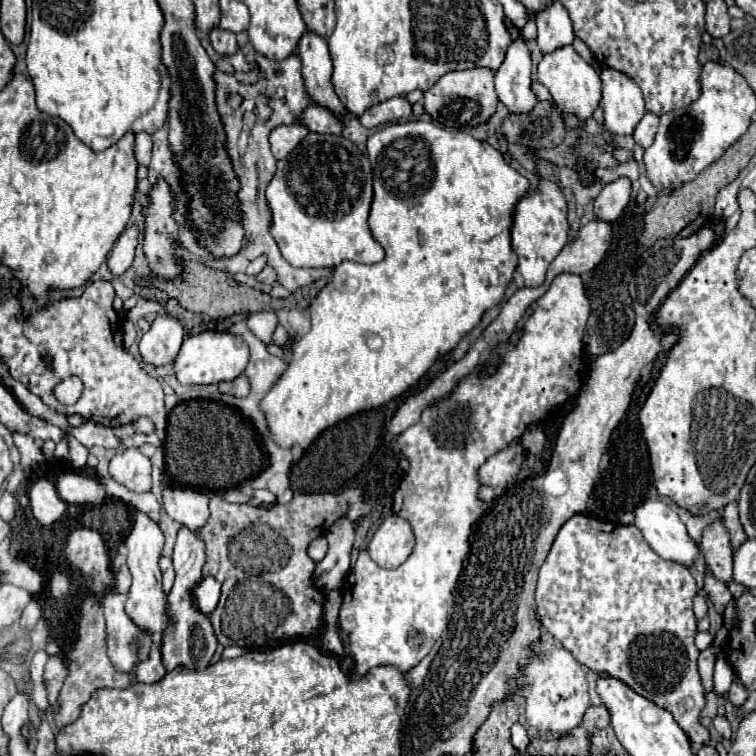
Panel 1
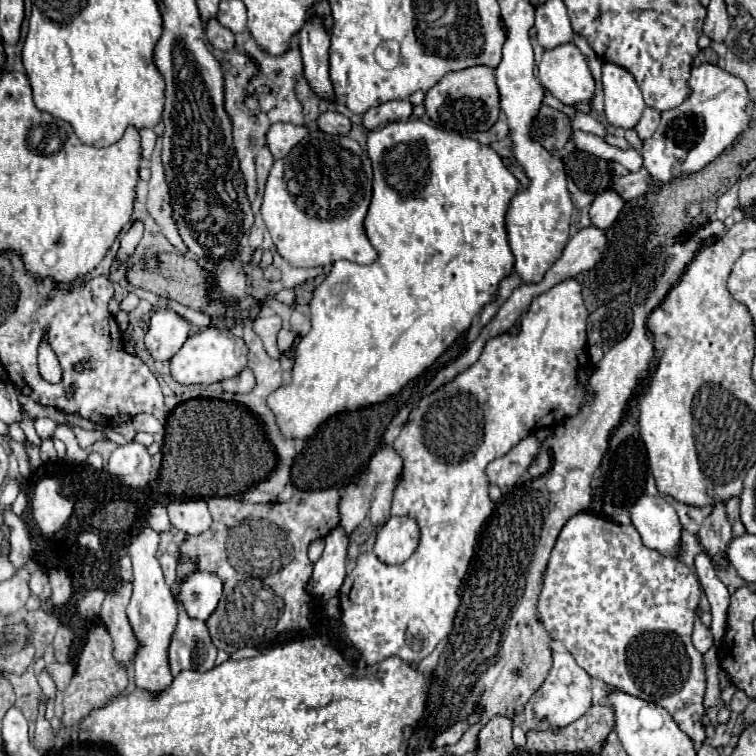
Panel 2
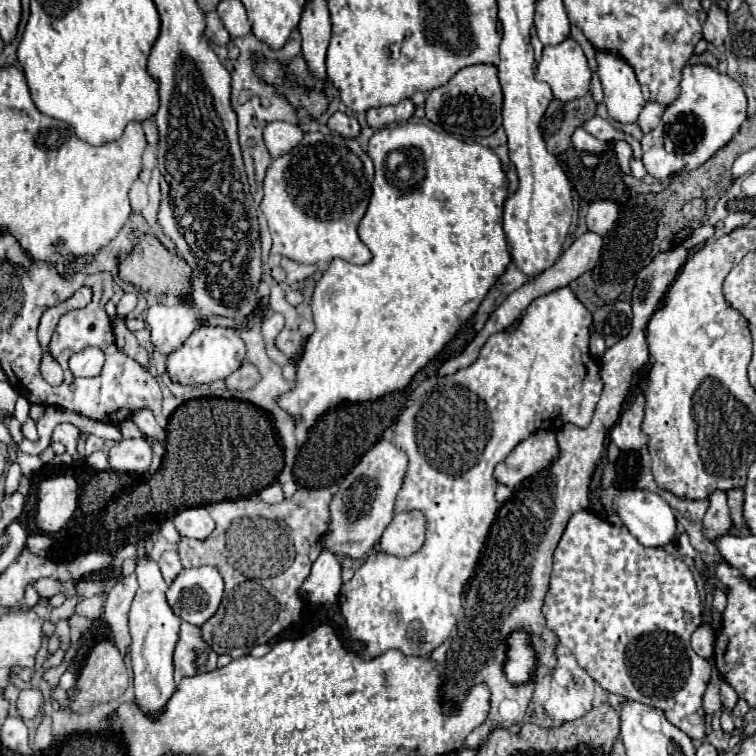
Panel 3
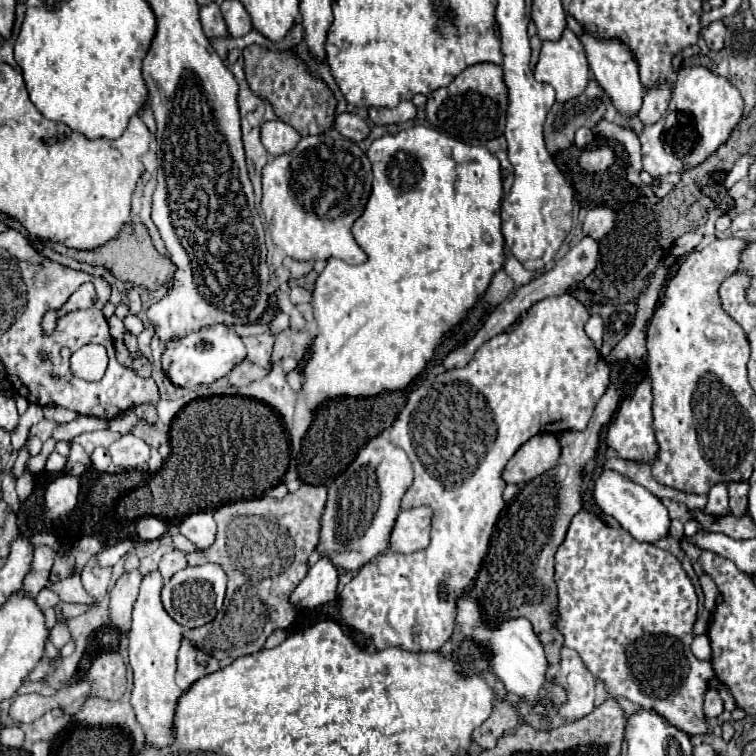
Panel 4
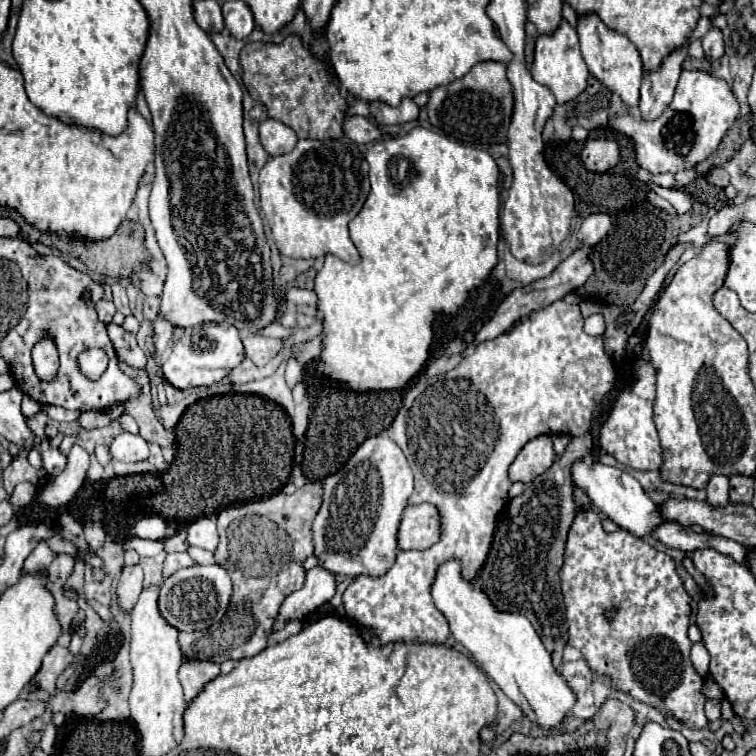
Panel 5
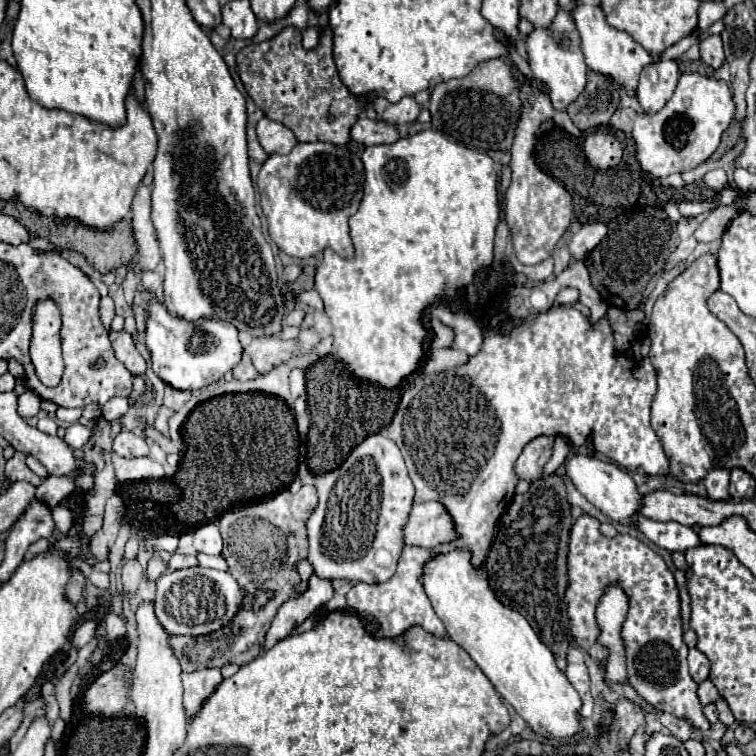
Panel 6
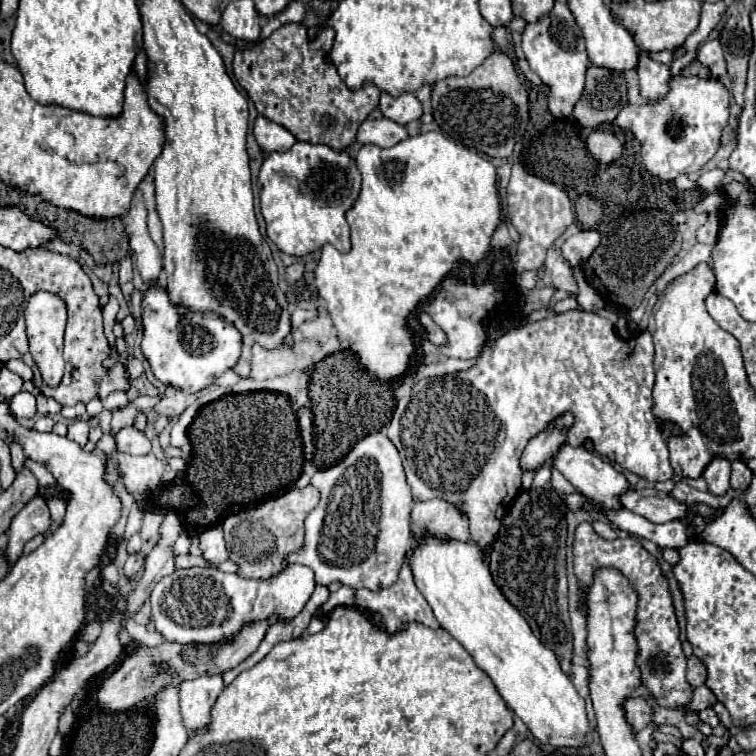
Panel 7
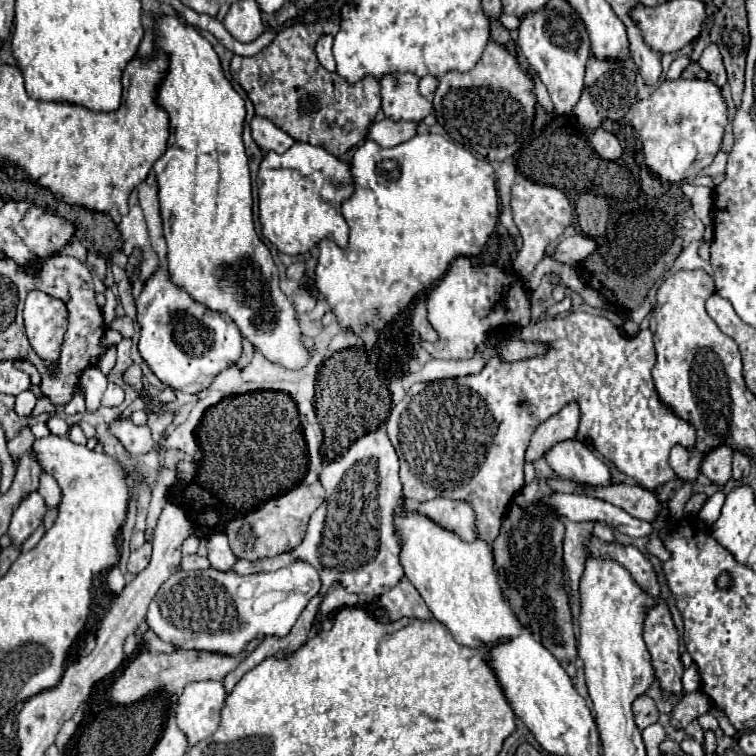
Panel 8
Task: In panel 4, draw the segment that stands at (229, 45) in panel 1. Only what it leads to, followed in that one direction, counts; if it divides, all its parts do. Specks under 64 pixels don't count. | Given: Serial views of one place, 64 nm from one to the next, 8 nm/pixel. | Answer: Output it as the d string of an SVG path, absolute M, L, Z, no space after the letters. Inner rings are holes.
M208 4L208 6L200 8L200 20L202 20L202 28L208 38L228 36L228 30L226 30L226 24L224 24L218 4Z

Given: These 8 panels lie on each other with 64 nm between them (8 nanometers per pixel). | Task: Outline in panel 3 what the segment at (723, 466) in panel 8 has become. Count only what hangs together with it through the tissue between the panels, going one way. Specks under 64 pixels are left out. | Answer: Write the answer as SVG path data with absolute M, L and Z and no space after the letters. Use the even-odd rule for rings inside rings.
M714 492L710 496L710 508L702 520L702 534L710 542L730 534L732 520L730 520L730 510L726 504L726 494L724 492Z

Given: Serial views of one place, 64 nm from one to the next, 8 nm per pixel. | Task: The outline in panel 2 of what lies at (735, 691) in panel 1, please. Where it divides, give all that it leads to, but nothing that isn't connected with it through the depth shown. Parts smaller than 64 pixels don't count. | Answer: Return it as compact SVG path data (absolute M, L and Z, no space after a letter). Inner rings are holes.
M736 688L736 692L734 692L734 696L732 696L732 700L730 700L730 710L734 710L734 712L744 712L744 708L748 706L748 702L750 702L750 698L746 696L746 692L742 692L740 688Z

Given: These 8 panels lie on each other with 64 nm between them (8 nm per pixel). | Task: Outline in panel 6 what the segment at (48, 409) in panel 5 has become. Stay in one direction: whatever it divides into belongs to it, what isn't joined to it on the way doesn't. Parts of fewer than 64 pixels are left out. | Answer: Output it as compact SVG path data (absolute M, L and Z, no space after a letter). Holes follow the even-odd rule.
M58 408L56 410L56 418L64 420L64 422L70 422L70 424L76 422L80 416L82 416L80 408Z

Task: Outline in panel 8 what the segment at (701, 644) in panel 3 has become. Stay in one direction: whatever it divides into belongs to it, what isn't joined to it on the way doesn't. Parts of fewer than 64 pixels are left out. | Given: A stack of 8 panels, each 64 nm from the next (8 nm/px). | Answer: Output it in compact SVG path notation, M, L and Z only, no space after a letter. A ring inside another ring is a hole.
M692 664L690 668L686 668L684 676L682 676L682 682L684 682L684 690L686 692L694 692L700 688L700 672L696 668L696 664Z

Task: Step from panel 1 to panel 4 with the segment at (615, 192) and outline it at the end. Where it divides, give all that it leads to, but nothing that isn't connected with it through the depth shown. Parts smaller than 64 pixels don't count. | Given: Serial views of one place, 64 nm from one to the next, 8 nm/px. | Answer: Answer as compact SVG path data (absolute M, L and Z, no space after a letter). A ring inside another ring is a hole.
M606 206L590 208L586 214L586 220L584 220L584 234L600 240L602 236L606 236L612 230L614 218L616 218L616 214Z

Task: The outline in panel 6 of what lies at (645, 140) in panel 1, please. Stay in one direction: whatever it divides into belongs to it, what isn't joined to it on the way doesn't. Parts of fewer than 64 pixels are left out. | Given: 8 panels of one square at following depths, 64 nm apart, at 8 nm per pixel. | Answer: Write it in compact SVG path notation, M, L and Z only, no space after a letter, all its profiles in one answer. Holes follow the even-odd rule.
M662 60L656 64L648 64L640 74L638 84L638 102L648 114L656 114L664 108L664 104L672 98L674 88L678 84L680 70L676 60Z

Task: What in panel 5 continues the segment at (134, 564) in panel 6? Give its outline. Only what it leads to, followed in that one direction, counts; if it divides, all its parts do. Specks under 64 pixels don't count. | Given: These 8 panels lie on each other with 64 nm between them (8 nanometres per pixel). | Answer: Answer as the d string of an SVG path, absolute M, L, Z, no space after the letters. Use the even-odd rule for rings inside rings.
M124 566L118 586L116 586L116 600L118 608L122 612L130 612L140 596L142 590L142 568L136 566Z

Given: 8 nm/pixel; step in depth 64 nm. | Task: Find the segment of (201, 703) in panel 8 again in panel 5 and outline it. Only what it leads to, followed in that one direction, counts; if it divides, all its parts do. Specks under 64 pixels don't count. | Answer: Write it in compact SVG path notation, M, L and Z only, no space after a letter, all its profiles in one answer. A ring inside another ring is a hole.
M182 658L178 678L184 688L184 698L192 700L198 694L198 688L202 688L202 684L206 684L206 680L212 680L218 674L220 674L220 666L216 662Z

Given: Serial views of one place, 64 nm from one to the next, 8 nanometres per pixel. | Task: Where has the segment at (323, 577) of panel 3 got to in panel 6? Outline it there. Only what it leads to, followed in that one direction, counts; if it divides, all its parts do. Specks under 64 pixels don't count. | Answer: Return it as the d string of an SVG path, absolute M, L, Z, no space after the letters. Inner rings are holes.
M312 574L308 578L308 588L302 594L296 594L290 600L286 600L278 608L278 614L274 616L272 626L270 626L268 634L266 634L264 650L272 648L278 640L290 636L292 628L302 624L308 616L312 616L316 608L325 605L332 598L332 594L334 594L332 582Z

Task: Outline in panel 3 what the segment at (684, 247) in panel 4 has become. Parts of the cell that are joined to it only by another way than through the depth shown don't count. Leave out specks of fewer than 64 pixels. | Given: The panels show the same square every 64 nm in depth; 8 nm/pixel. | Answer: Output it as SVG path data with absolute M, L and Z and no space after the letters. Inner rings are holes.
M700 226L700 228L684 242L684 246L686 246L686 248L698 248L698 246L702 246L710 236L714 236L716 230L718 230L718 226Z

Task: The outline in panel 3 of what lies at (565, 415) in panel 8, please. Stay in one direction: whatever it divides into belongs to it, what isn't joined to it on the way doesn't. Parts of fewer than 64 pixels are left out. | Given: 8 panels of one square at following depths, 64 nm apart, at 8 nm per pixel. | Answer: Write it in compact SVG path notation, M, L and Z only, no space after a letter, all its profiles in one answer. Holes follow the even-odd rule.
M538 430L522 440L504 462L496 464L494 478L508 488L516 488L528 476L534 476L550 466L554 462L554 456L558 456L556 448L558 446L554 432Z

